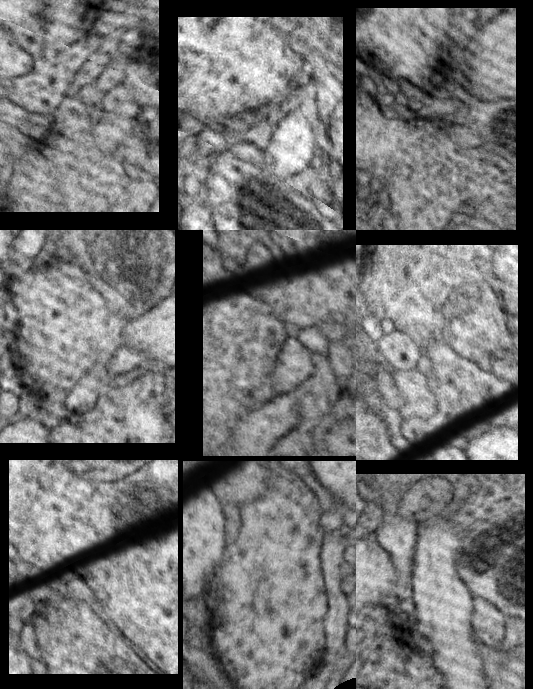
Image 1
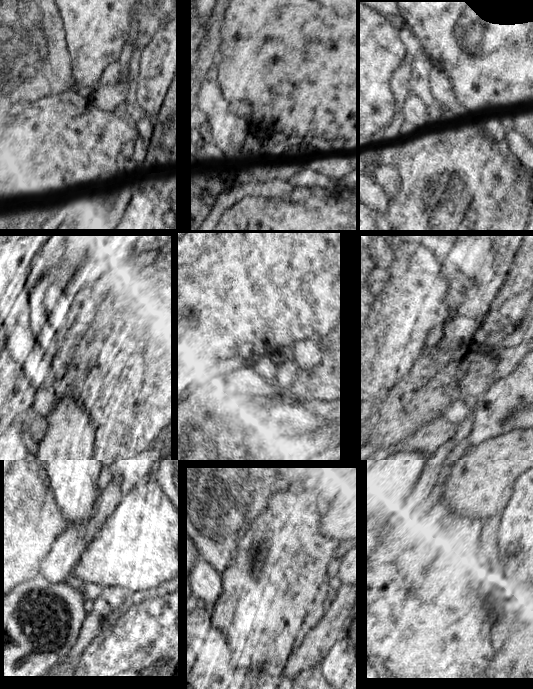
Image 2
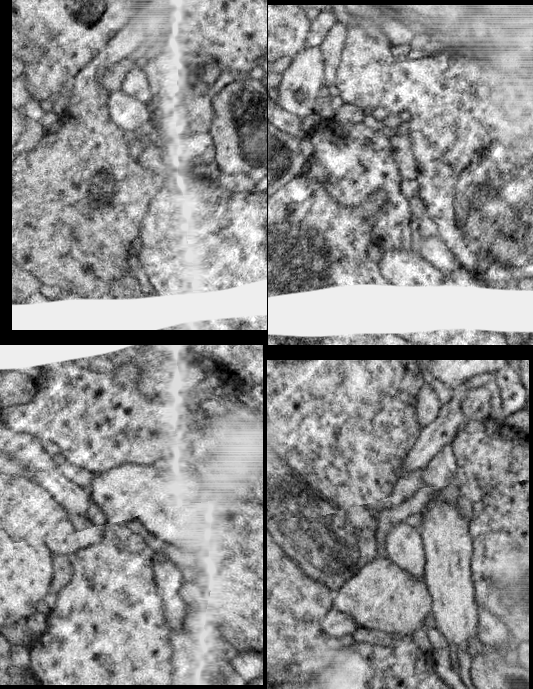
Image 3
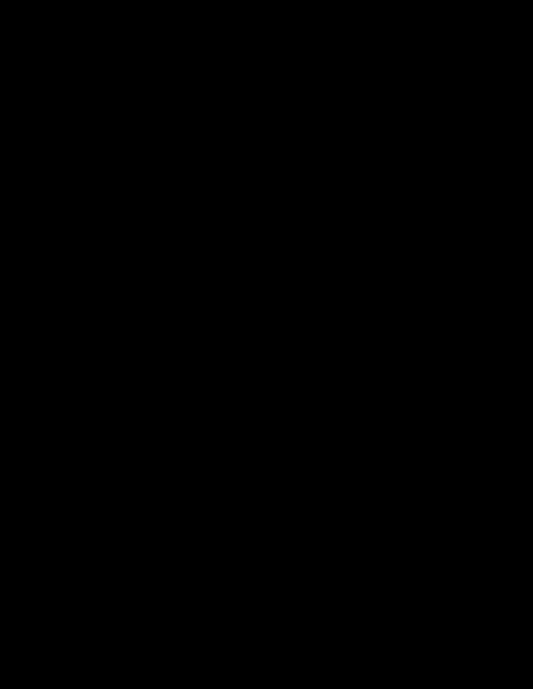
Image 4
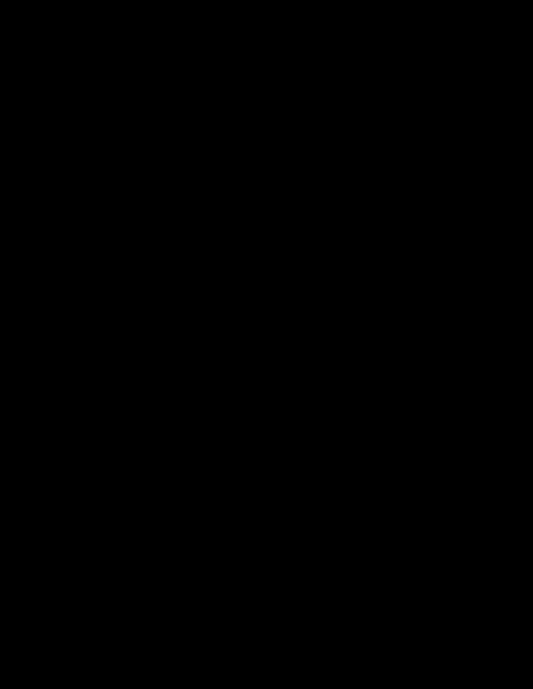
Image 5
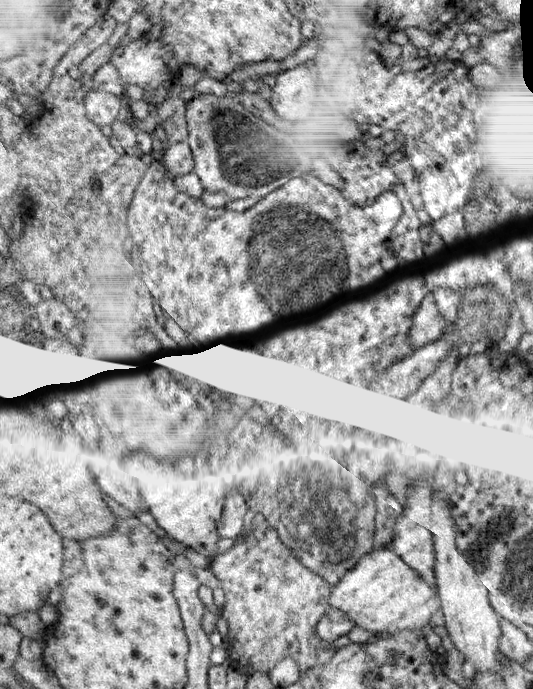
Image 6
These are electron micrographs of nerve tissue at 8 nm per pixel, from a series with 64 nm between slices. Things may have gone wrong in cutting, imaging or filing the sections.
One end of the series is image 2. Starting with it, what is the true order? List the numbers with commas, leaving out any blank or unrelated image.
2, 3, 6, 1

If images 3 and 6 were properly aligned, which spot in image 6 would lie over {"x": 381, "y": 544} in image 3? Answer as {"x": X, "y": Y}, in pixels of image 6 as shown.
{"x": 381, "y": 531}

